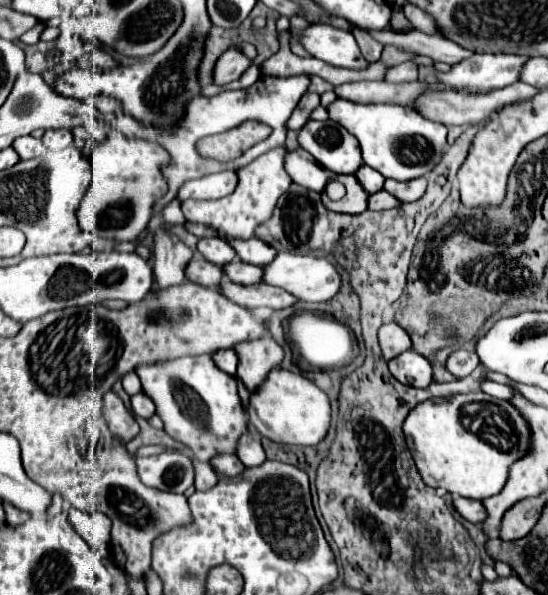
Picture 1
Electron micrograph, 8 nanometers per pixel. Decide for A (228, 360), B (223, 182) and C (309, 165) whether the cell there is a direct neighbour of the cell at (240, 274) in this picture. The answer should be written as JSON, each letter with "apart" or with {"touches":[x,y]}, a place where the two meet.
{"A":"apart","B":"apart","C":"apart"}

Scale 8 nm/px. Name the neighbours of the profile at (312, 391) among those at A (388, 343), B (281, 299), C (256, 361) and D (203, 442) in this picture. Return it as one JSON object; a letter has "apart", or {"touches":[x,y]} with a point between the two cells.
{"A":"apart","B":"apart","C":{"touches":[265,378]},"D":{"touches":[247,418]}}

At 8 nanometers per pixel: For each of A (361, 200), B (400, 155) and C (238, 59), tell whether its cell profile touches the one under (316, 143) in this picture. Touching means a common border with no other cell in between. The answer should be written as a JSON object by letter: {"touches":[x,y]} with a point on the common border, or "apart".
{"A":{"touches":[344,174]},"B":{"touches":[350,133]},"C":"apart"}

